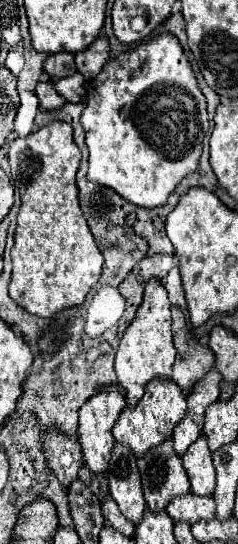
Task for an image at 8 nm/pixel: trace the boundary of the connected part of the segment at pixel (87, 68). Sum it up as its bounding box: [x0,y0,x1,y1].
[74,37,110,81]

